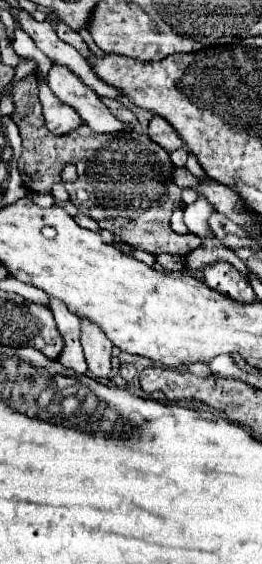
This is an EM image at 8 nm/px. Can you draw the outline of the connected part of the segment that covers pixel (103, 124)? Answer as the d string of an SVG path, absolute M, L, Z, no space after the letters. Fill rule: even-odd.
M52 65L50 73L48 73L48 85L50 85L52 93L62 103L76 109L76 113L86 121L86 125L94 133L118 133L118 131L132 131L134 129L130 123L118 121L104 107L100 97L90 87L82 85L82 81L66 67Z

